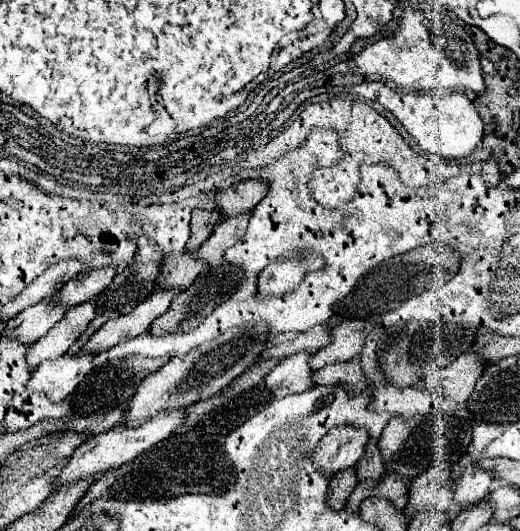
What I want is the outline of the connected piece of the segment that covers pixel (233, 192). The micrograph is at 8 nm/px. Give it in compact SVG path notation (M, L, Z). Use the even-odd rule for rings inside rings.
M246 180L228 190L220 190L216 194L216 210L222 216L234 218L238 214L250 212L262 200L264 194L266 194L266 182Z

